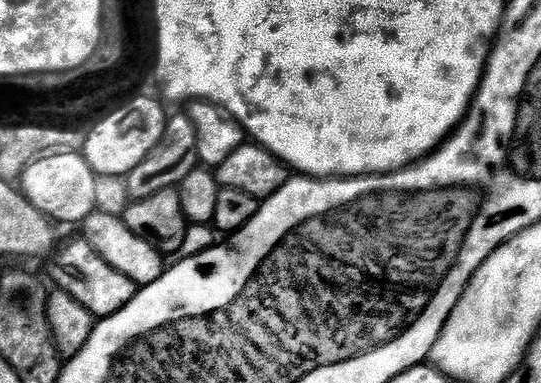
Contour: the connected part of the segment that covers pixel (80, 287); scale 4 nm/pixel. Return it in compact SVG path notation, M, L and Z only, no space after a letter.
M84 239L69 241L53 257L53 266L49 273L60 292L71 295L87 307L87 311L93 314L94 318L104 319L119 312L137 294L138 286L134 285L127 275L115 271L115 267L108 265L104 259L97 254L89 242Z

